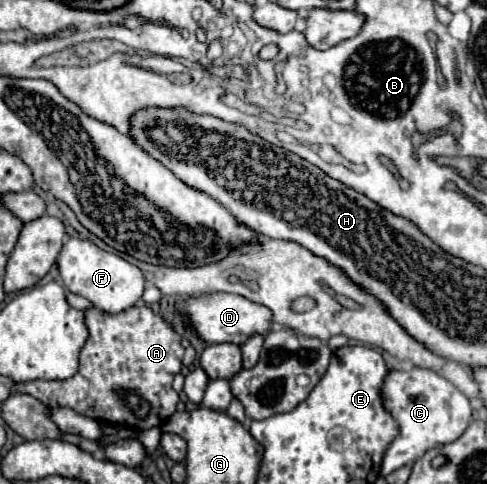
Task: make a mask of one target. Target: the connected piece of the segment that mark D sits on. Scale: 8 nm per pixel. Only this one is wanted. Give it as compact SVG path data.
M213 294L213 296L197 296L185 298L177 302L177 310L189 316L189 322L195 326L197 334L207 344L217 342L231 342L231 344L245 344L253 334L267 336L273 322L273 312L267 306L255 304L237 294Z

